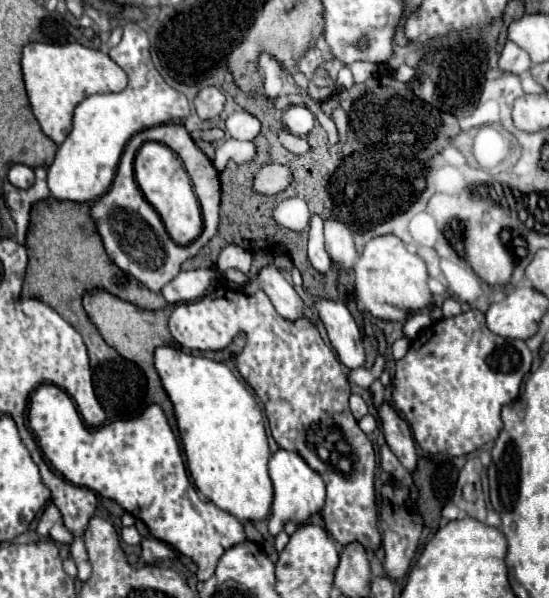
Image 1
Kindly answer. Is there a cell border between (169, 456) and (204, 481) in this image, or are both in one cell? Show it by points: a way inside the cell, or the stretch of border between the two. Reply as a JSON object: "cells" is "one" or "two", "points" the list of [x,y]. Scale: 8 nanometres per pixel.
{"cells":"two","points":[[178,438],[189,477],[197,491],[205,499],[213,502],[218,508],[233,514],[243,523]]}

